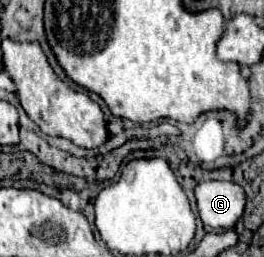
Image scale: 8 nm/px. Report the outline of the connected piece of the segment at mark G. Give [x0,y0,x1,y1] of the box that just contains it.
[195,181,245,229]

